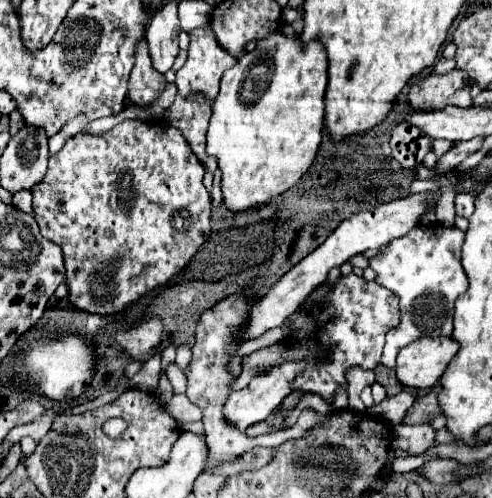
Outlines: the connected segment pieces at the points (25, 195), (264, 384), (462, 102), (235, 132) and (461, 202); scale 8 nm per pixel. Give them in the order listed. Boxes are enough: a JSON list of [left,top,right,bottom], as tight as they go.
[[13,191,33,213],[223,363,303,431],[409,69,471,109],[207,31,327,211],[455,193,475,217]]

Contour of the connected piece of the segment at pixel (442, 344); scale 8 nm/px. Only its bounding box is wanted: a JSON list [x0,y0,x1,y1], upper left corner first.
[395,337,459,389]

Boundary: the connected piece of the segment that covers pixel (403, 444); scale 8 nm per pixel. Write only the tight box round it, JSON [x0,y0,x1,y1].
[393,423,437,455]

